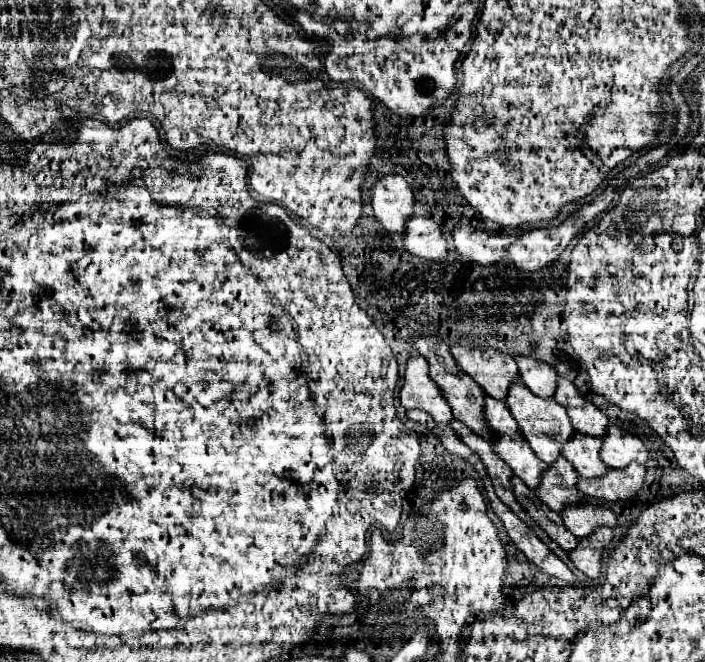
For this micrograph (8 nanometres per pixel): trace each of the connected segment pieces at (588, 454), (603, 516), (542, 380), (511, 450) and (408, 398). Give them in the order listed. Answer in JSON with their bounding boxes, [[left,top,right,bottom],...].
[[562,434,608,478],[560,502,618,538],[518,356,558,398],[486,396,550,490],[400,356,454,426]]

